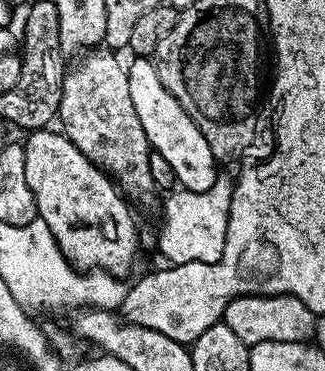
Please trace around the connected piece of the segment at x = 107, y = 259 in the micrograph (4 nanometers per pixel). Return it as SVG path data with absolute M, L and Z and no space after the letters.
M54 129L33 131L23 140L26 185L30 185L30 193L34 193L37 216L50 229L60 251L73 267L107 271L110 275L123 276L123 271L132 259L132 249L137 246L138 223L132 220L132 215L128 212L129 204L105 172L89 161L63 133L52 130Z

